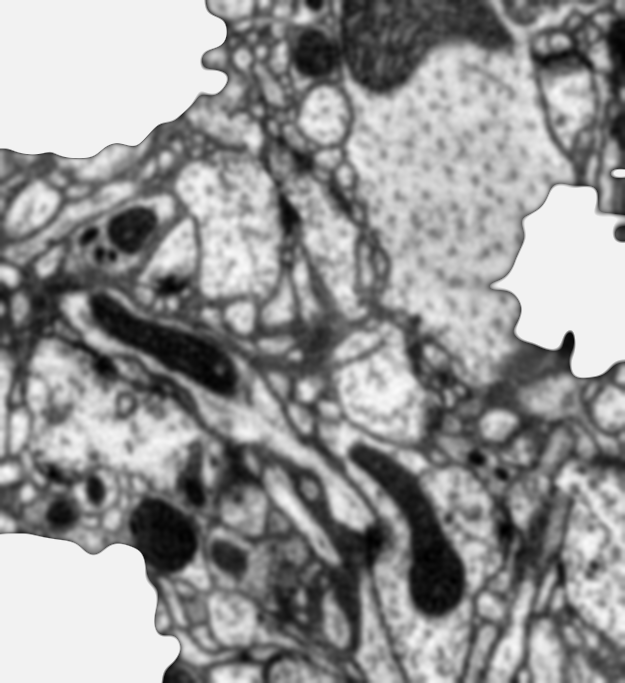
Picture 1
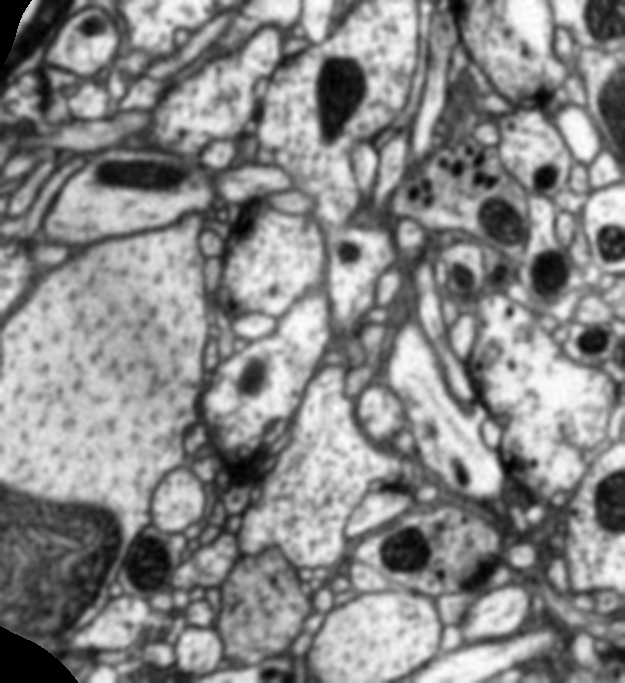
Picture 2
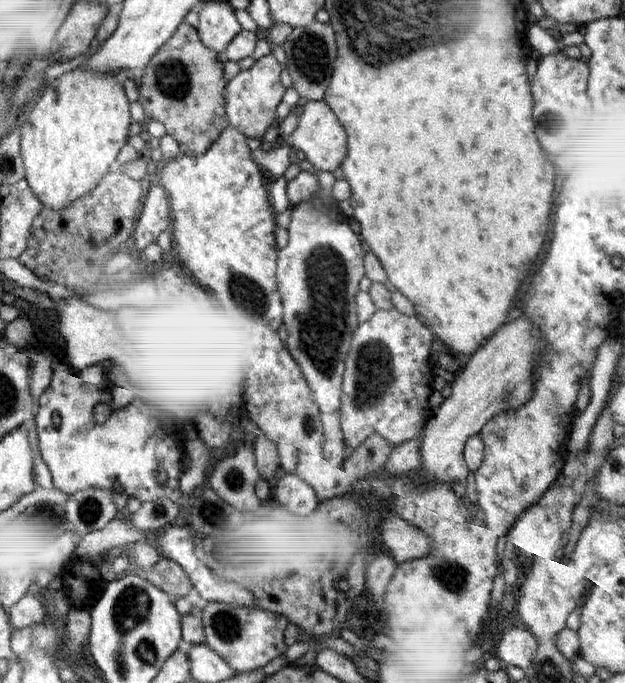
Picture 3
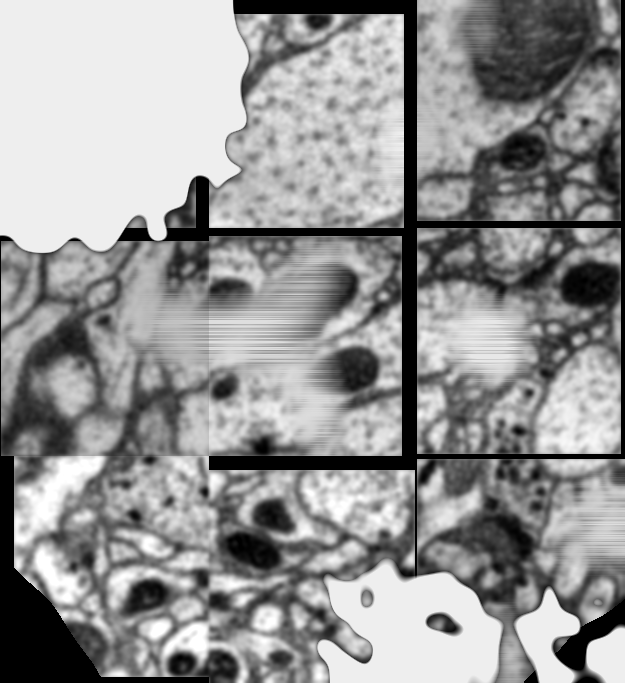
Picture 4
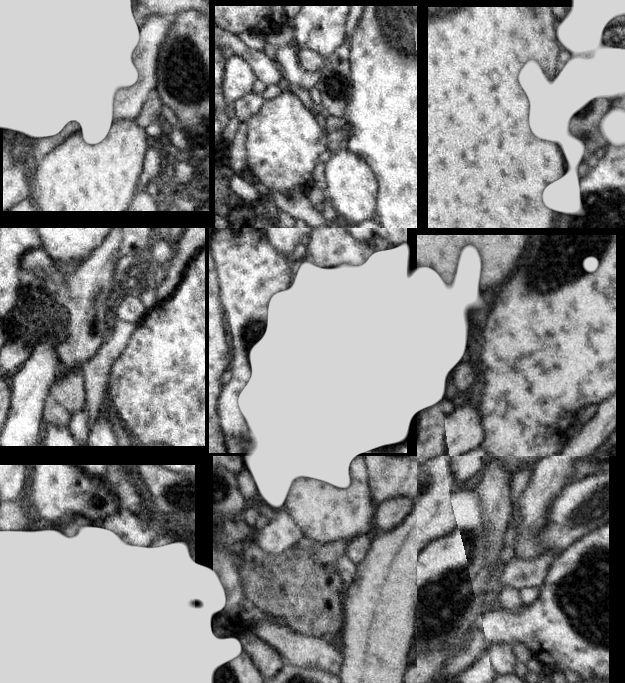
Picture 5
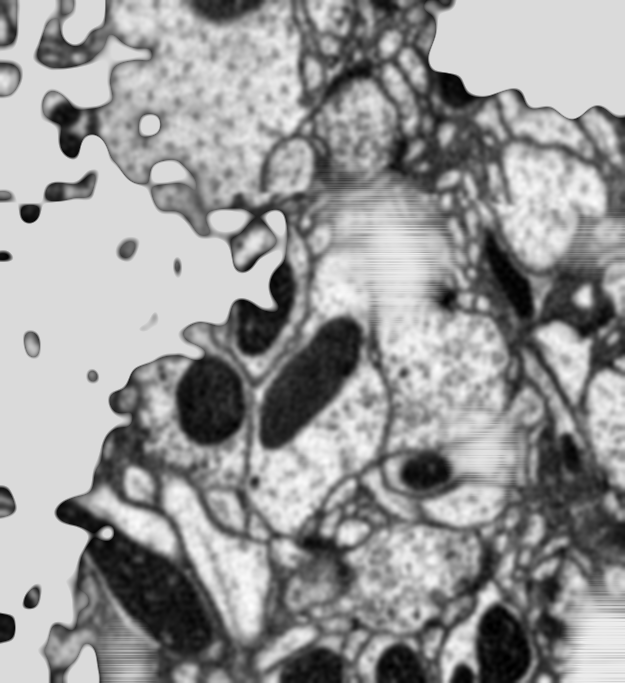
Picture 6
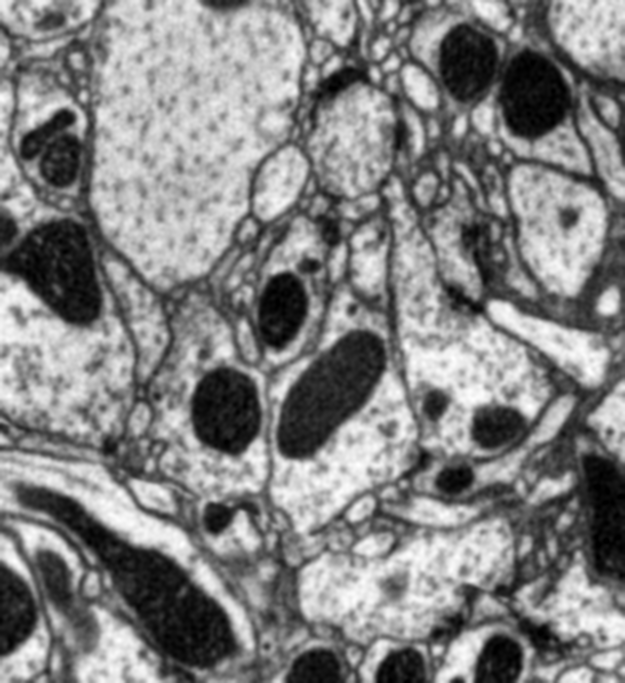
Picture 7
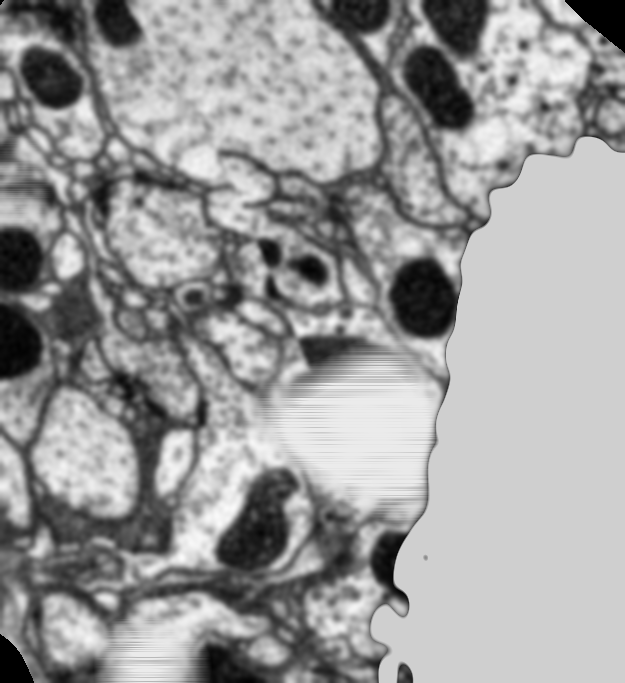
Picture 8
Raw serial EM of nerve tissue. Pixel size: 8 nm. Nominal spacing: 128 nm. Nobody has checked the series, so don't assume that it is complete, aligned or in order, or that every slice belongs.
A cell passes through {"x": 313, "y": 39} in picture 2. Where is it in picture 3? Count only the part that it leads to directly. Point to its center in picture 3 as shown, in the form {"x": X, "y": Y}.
{"x": 517, "y": 649}

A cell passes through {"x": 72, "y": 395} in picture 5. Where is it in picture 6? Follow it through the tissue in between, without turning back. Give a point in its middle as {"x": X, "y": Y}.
{"x": 418, "y": 475}

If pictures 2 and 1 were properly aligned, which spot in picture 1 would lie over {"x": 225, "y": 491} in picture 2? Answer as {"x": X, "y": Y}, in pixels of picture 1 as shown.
{"x": 292, "y": 158}

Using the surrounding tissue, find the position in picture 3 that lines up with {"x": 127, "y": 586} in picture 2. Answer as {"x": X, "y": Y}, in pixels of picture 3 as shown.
{"x": 313, "y": 28}

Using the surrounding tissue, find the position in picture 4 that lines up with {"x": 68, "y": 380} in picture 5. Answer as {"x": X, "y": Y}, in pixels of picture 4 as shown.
{"x": 433, "y": 557}

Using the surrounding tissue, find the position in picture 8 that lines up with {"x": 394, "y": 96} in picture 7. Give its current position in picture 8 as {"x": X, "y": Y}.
{"x": 92, "y": 233}

